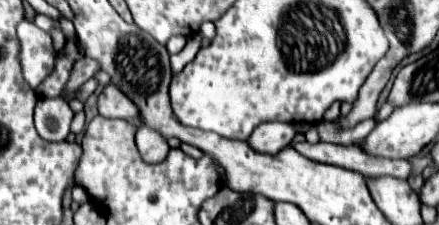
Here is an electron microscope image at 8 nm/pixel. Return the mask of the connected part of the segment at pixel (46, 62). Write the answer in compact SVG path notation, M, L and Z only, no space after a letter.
M30 21L18 25L18 39L24 79L32 89L36 89L54 67L54 57L58 57L58 53L52 45L52 37Z

